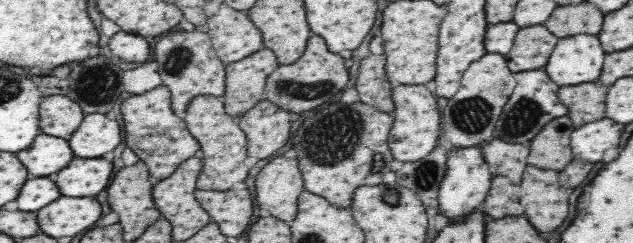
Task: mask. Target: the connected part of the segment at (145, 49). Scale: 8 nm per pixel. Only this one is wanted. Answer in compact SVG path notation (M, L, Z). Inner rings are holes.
M119 31L111 37L109 47L113 51L113 55L117 55L117 59L121 61L129 61L138 64L145 63L149 59L149 43L143 36L132 34L126 31Z

